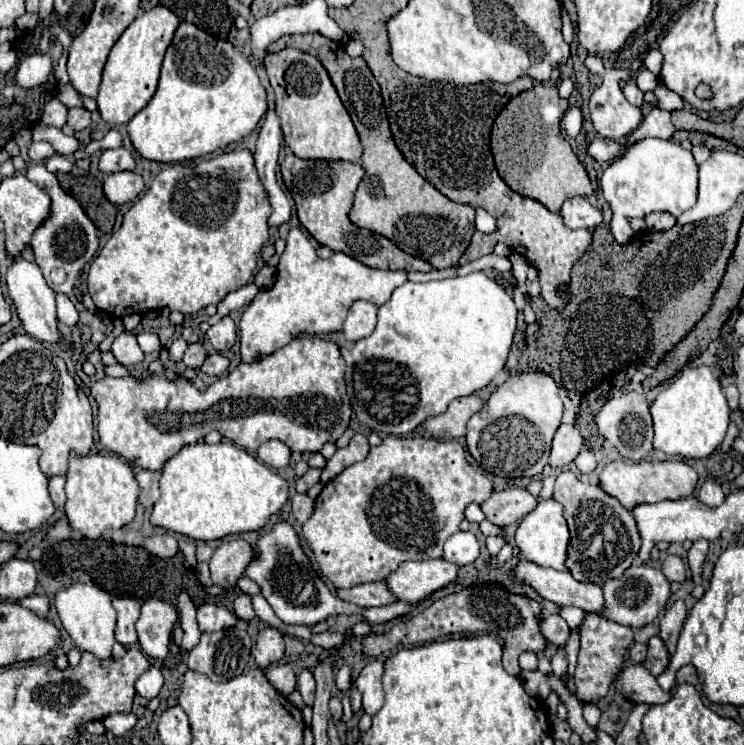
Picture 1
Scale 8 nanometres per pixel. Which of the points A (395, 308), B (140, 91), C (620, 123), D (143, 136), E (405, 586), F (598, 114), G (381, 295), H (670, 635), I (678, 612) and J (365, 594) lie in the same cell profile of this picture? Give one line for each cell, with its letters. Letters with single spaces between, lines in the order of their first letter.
A
B
C F
D
E
G
H I
J

